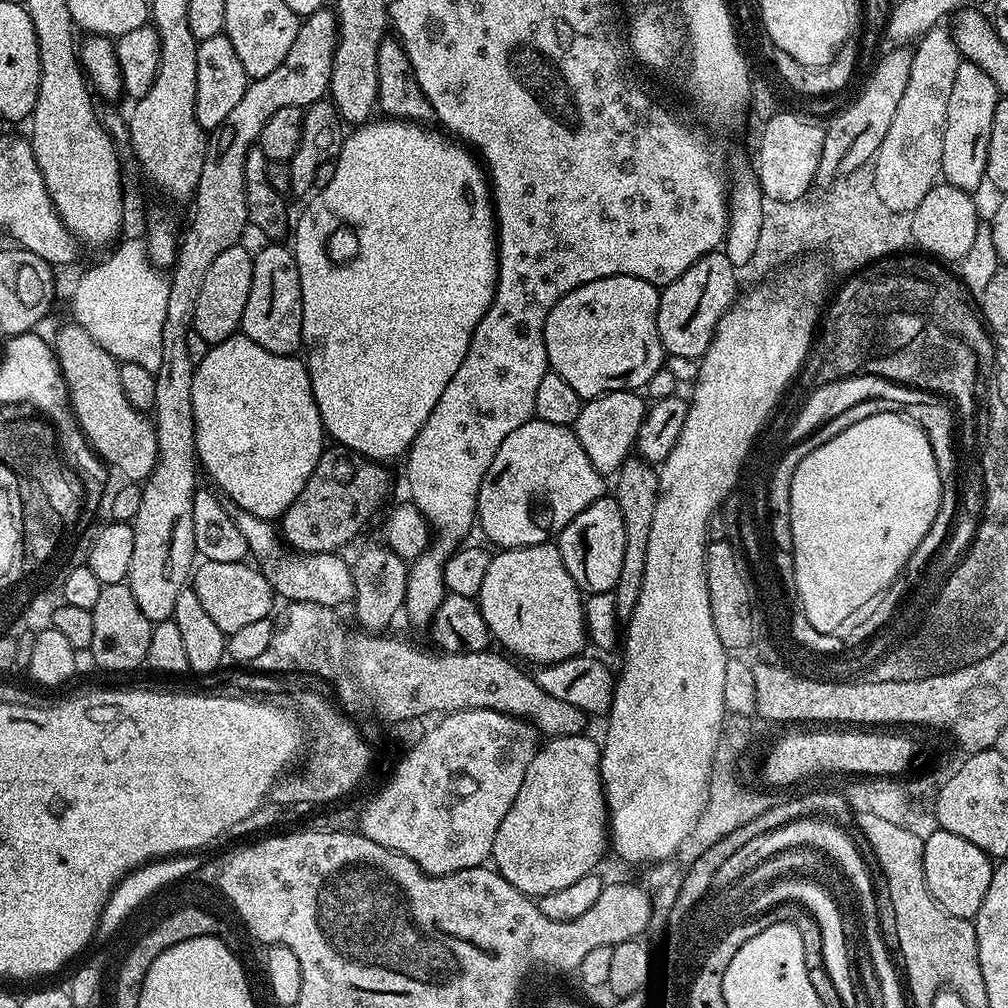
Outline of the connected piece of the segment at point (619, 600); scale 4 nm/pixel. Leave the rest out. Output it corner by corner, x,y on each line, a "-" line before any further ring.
629,458
614,474
614,480
616,480
614,495
622,510
622,524
626,526
626,554
622,554
622,571
619,572
618,582
611,593
616,603
617,621
626,622
630,614
634,614
634,606
638,606
638,594
642,594
642,578
646,574
646,542
650,542
650,522
654,522
654,506
660,497
660,473
646,460

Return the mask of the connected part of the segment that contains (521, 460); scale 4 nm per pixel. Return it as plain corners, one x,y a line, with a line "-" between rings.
538,419
527,420
514,434
498,446
498,454
494,454
494,462
490,462
490,470
486,470
486,478
482,478
482,486
476,495
476,518
478,528
484,531
489,545
497,544
497,549
525,548
535,544
546,544
555,541
560,531
590,502
605,495
605,477
586,458
586,450
582,450
582,442
578,442
575,431
569,425
542,422

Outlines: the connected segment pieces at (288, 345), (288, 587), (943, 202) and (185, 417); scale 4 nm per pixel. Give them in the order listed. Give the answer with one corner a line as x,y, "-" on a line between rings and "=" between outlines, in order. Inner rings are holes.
280,242
268,245
252,257
252,281
250,298
246,298
246,310
242,310
240,332
246,338
258,342
262,350
290,356
302,348
302,286
298,274
298,262
291,247
283,248
=
223,497
222,502
226,514
235,520
238,530
244,533
249,555
270,582
275,595
281,595
284,597
282,599
289,603
310,601
335,608
340,608
342,604
351,603
355,599
352,567
341,555
333,552
299,553
288,549
277,527
271,521
250,514
228,497
=
937,182
928,191
926,198
922,198
916,211
911,213
912,236
918,247
929,252
924,251
929,257
959,262
974,245
982,219
976,213
976,204
972,198
972,192
964,192
947,182
=
331,7
319,8
303,17
298,30
298,38
294,38
286,58
282,58
282,66
278,70
266,74
266,78
258,78
249,83
246,94
242,94
242,102
234,106
232,113
217,128
207,133
208,145
206,158
202,166
202,178
198,178
198,186
192,204
192,225
185,236
181,235
176,249
176,263
170,269
169,298
166,307
166,322
162,329
162,364
155,372
154,382
154,423
158,438
158,458
154,470
142,484
142,503
138,506
138,514
132,519
134,530
134,554
130,557
128,571
128,589
134,594
134,602
142,609
142,614
150,621
171,620
178,596
186,588
194,571
194,561
198,553
194,546
194,494
198,491
196,470
198,457
196,454
196,423
194,422
194,386
195,367
190,362
190,354
186,351
186,334
190,334
194,322
194,305
198,302
198,294
202,290
202,281
206,279
206,270
214,263
214,258
222,254
222,250
230,250
230,246
241,243
240,235
244,227
249,227
248,207
246,206
246,154
257,147
262,126
270,122
270,117
282,106
294,106
307,109
310,104
317,104
329,95
330,74
334,66
336,39
340,29
336,22
336,13

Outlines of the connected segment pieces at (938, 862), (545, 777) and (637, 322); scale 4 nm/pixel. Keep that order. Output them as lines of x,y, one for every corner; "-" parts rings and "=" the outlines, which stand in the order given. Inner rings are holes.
943,830
935,831
923,837
926,886
947,912
963,920
972,920
982,906
982,898
986,898
986,890
990,890
993,857
978,850
974,842
958,838
958,834
950,834
=
588,734
578,736
553,736
547,742
541,743
536,749
534,758
530,762
530,766
526,766
526,778
522,778
522,790
518,790
518,798
514,798
514,806
510,806
510,810
506,814
506,818
502,818
502,826
498,826
498,834
494,838
494,846
492,847
491,863
502,878
506,878
506,882
510,882
517,888
519,892
533,898
539,898
550,894
554,890
562,890
562,886
570,886
570,882
578,882
578,878
595,873
596,863
604,856
604,848
610,844
610,829
608,826
608,803
604,800
604,787
600,781
600,750
601,745
596,744
588,737
=
611,276
586,282
566,294
550,310
544,327
546,358
551,371
556,372
581,398
604,396
607,392
640,390
665,367
666,353
658,334
658,306
661,289
657,285
633,276

